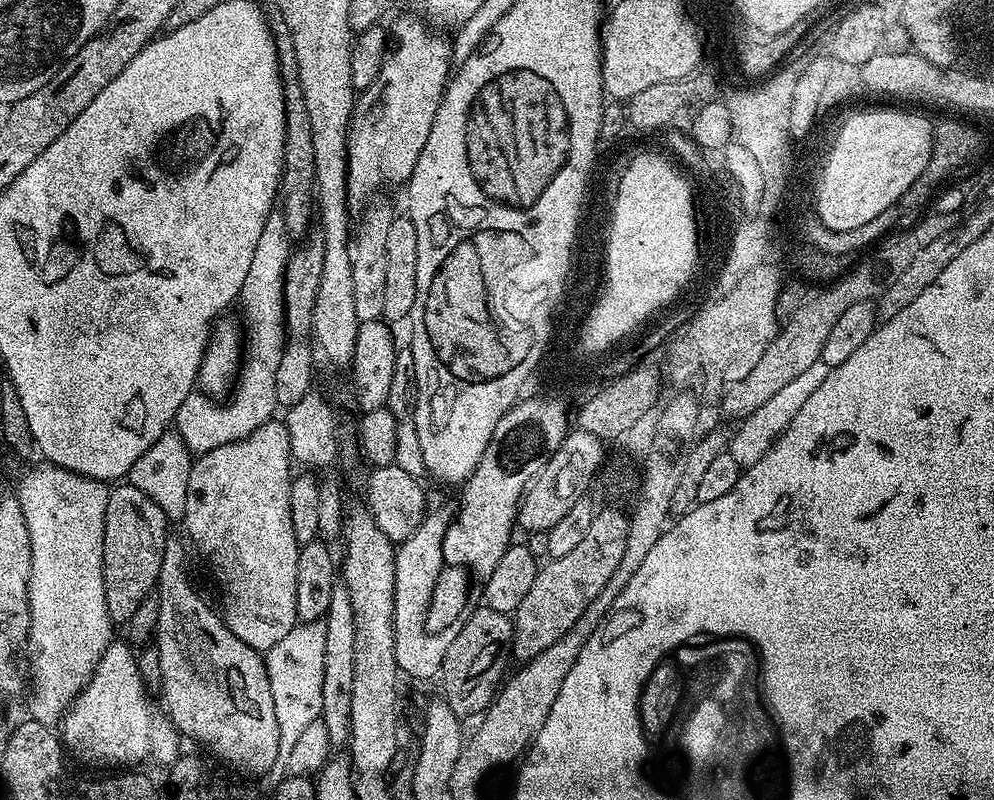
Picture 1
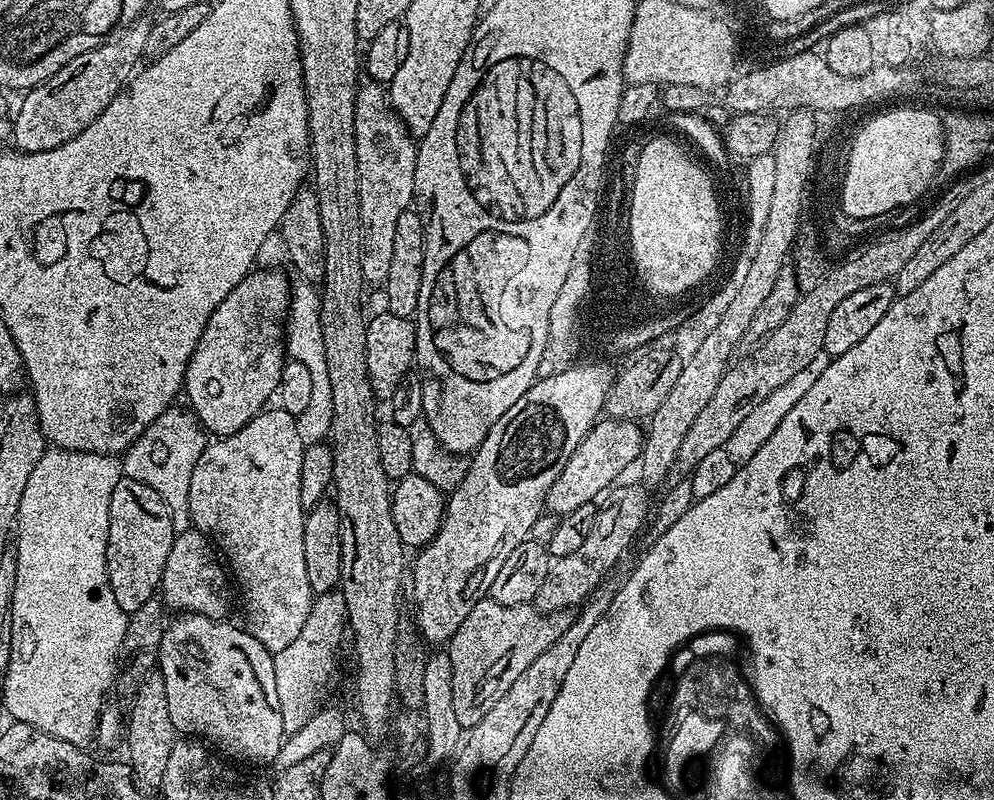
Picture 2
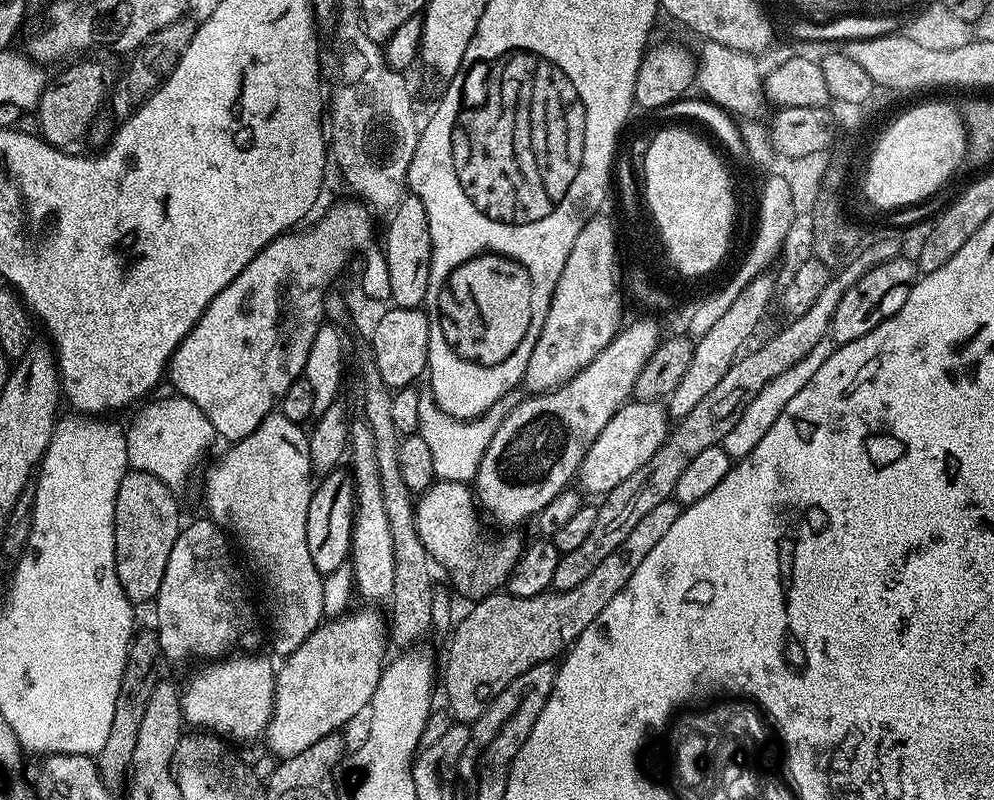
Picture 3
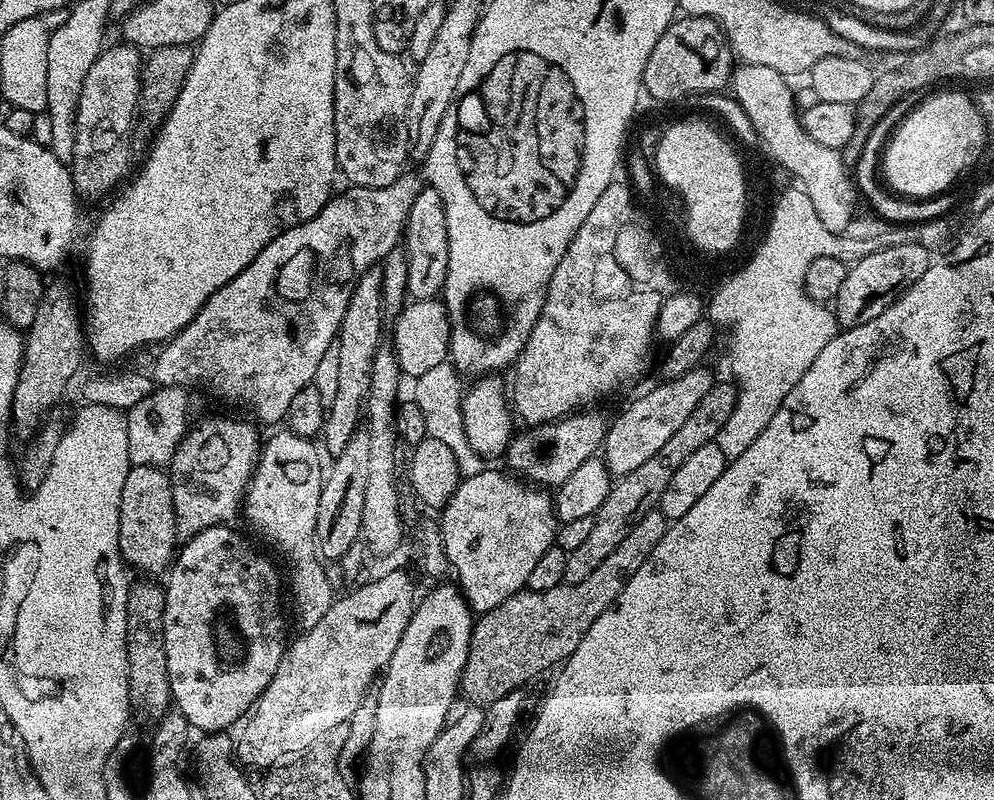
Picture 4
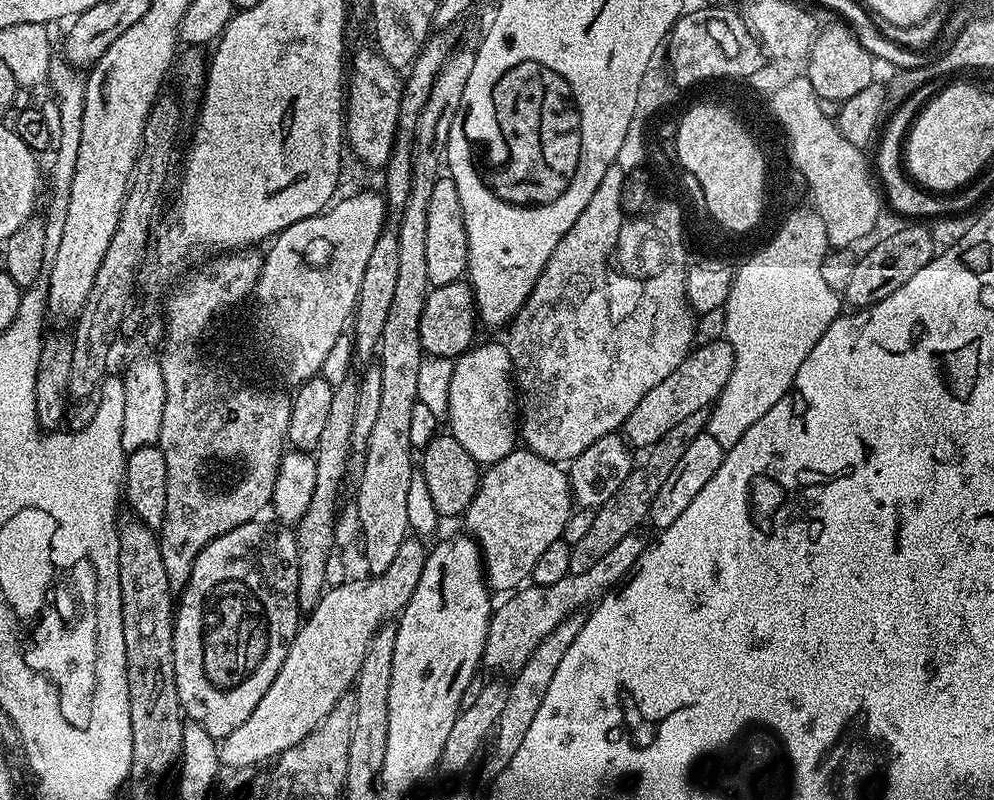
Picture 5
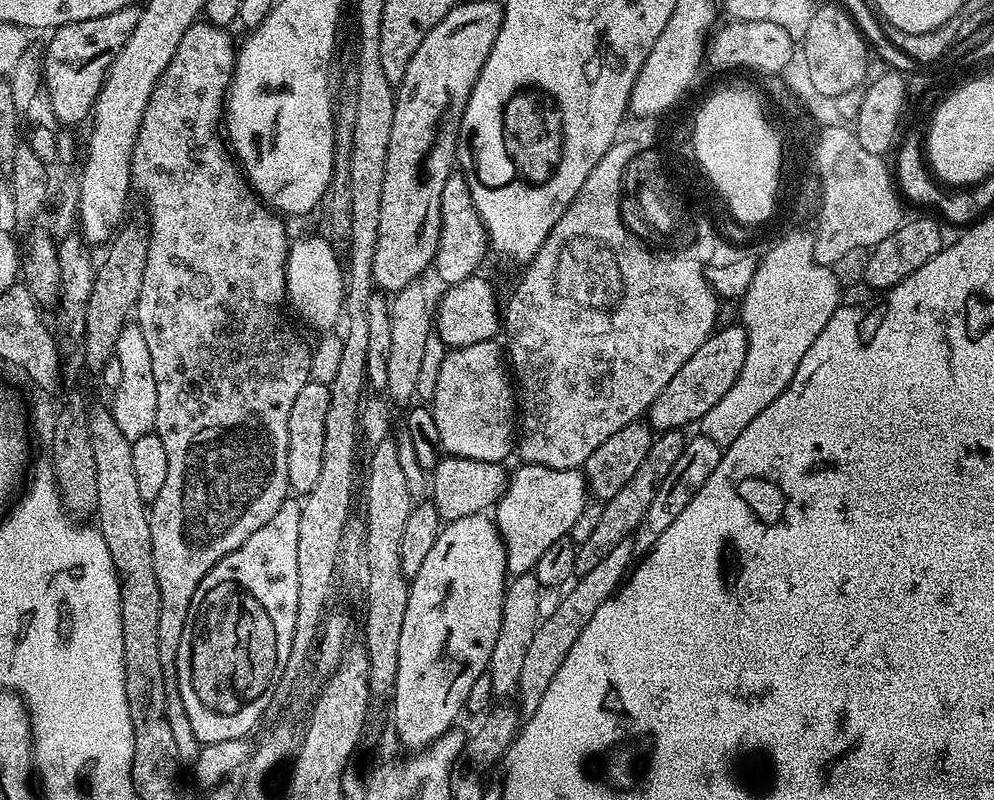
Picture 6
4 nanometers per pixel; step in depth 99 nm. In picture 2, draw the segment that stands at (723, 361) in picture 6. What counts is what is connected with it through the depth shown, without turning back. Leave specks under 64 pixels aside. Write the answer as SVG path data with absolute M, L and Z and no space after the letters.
M611 418L597 420L586 438L582 438L578 450L570 454L566 466L562 466L562 474L554 478L554 486L548 488L544 499L547 511L562 517L570 514L570 510L578 510L578 506L593 503L603 488L611 489L617 483L615 480L627 470L628 464L635 465L639 461L641 447L642 428L637 421Z

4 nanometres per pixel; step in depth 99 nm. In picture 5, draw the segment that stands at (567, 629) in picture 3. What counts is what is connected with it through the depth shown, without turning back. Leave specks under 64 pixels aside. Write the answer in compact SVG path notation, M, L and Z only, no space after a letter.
M639 531L626 534L626 538L622 538L622 542L618 542L618 546L614 546L614 550L609 550L591 570L586 570L582 574L570 574L566 578L562 578L562 582L554 582L554 586L546 589L539 586L524 586L513 591L505 599L509 600L501 608L499 605L493 611L492 619L488 622L483 667L489 668L492 674L520 672L538 644L556 626L568 616L595 605L601 597L611 593L608 591L612 587L615 589L635 569L640 562L640 557L646 551L646 543L644 544L640 535Z

